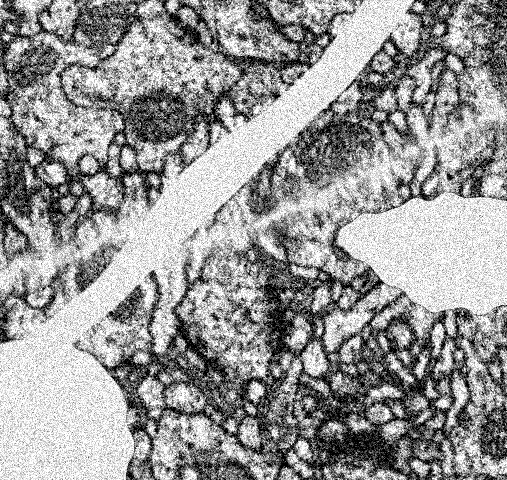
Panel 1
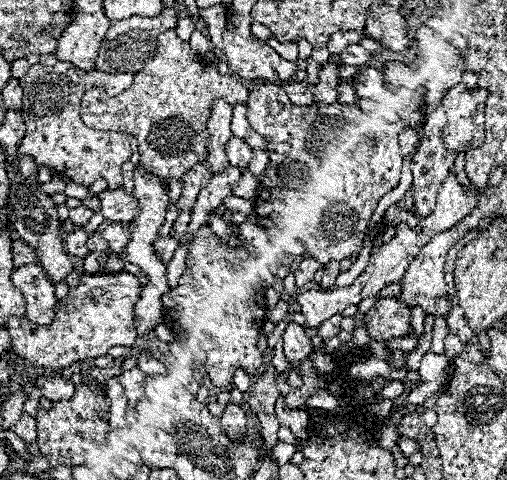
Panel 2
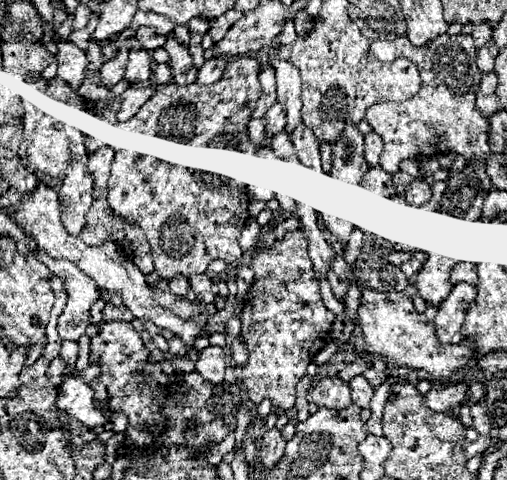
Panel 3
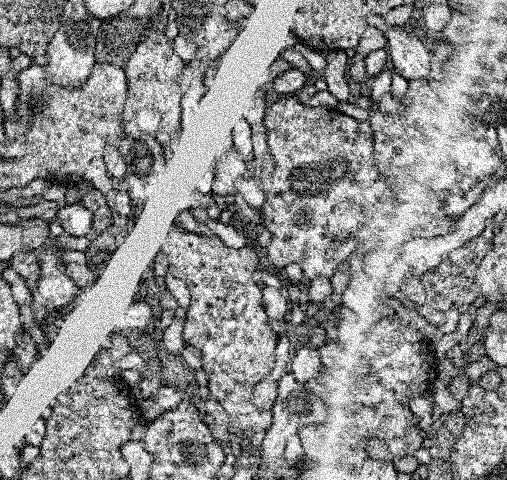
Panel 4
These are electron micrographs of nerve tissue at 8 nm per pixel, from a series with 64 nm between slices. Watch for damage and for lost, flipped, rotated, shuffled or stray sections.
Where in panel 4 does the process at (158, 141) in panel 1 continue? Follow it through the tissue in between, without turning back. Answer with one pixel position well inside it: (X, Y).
(153, 105)

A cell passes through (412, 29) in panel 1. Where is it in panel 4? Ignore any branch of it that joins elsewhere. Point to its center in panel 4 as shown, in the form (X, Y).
(411, 58)

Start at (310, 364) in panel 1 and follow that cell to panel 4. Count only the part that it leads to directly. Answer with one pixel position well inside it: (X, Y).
(308, 365)

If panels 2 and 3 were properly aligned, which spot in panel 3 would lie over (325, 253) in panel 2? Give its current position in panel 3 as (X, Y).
(186, 268)

